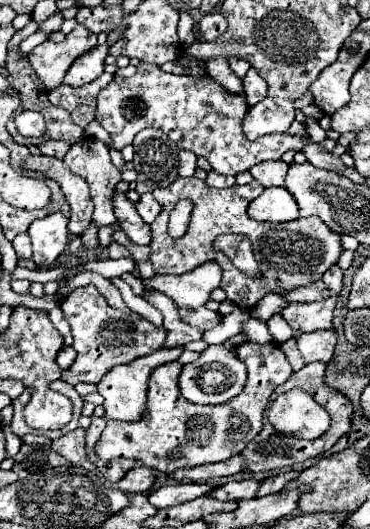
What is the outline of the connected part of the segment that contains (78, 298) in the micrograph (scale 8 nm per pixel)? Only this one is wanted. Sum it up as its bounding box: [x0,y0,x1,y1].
[61,285,167,385]

